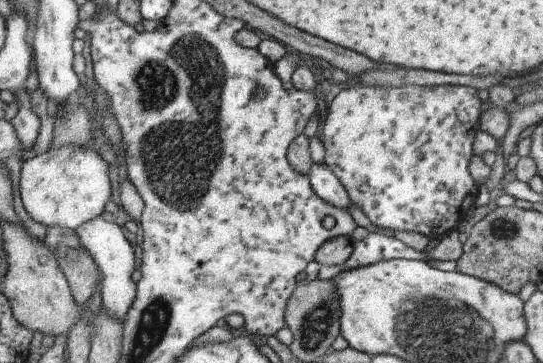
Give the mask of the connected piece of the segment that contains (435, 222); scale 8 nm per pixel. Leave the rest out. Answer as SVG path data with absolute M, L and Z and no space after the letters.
M359 84L350 89L345 89L337 95L331 103L329 114L323 130L323 143L326 147L326 163L338 176L344 187L349 191L354 205L366 212L370 219L380 227L394 231L416 231L430 239L448 235L453 229L458 228L461 222L470 215L476 207L476 197L480 193L476 179L472 177L470 165L475 154L475 141L478 135L478 125L483 118L485 102L480 99L480 90L470 86L456 86L456 84L442 84L437 86L409 85L401 88L368 87Z

